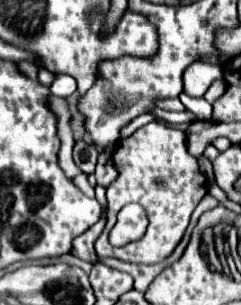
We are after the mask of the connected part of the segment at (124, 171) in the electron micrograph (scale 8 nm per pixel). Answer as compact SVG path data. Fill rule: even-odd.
M150 122L116 144L112 158L118 178L106 188L108 222L104 232L94 242L96 254L100 258L110 256L136 264L154 264L170 256L176 244L182 240L192 210L206 194L206 178L200 174L196 158L188 154L184 136L186 132L170 128L164 122ZM128 202L138 202L148 212L148 232L140 240L134 240L122 248L114 248L108 242L108 232L116 222L116 214Z

